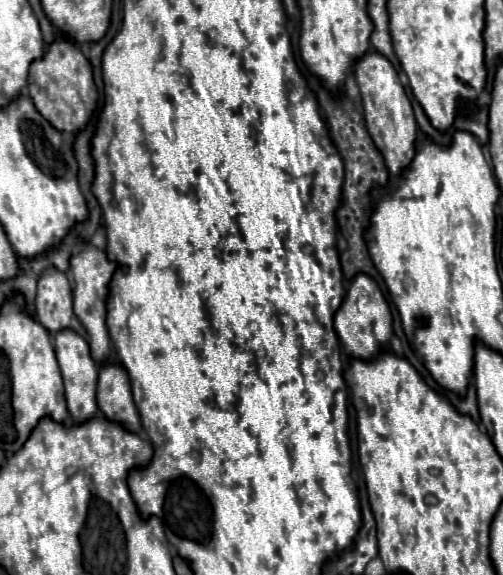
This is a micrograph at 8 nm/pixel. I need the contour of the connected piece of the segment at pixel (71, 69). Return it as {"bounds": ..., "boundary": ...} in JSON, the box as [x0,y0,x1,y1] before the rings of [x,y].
{"bounds":[28,40,98,136],"boundary":[[[56,40],[42,60],[32,62],[28,78],[28,96],[36,110],[58,130],[76,136],[92,120],[98,106],[98,90],[92,80],[90,62],[74,42]]]}

